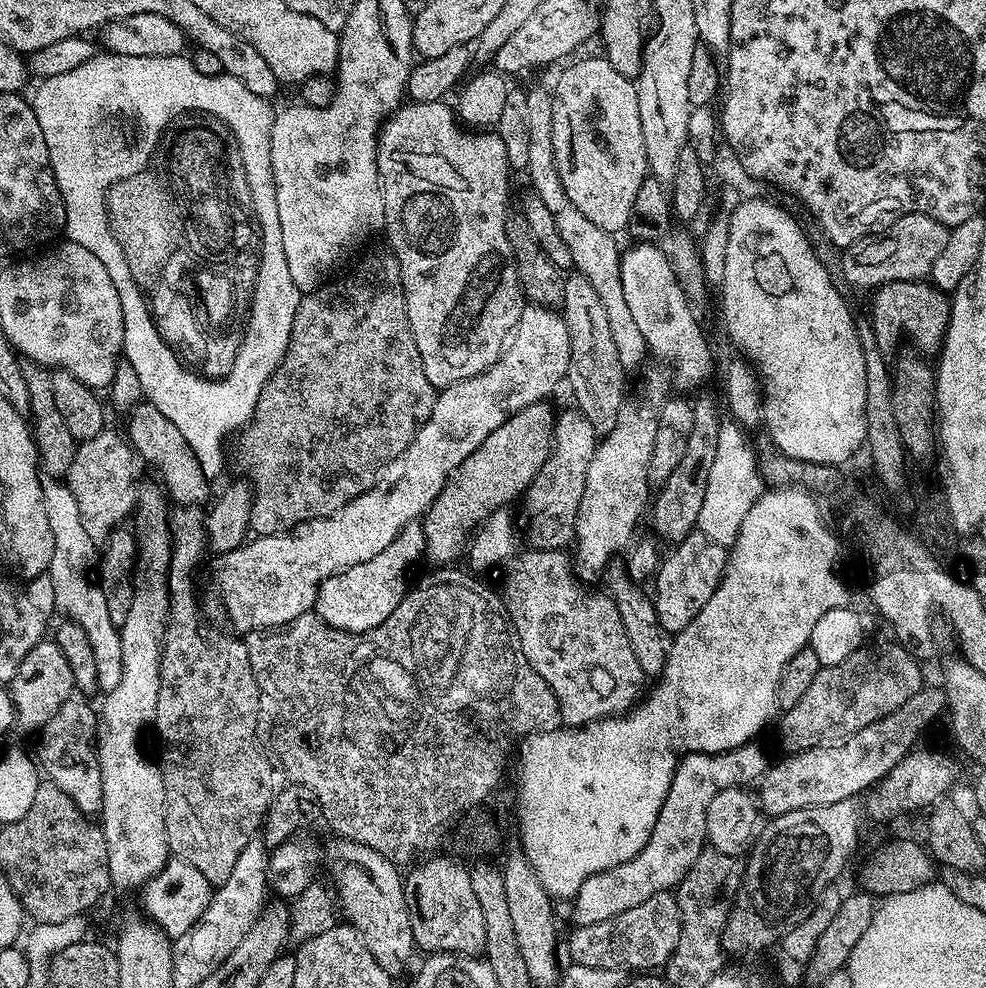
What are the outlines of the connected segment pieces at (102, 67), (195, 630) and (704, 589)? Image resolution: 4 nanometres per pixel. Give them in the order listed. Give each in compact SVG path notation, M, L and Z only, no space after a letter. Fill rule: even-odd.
M97 54L90 57L86 62L82 62L80 66L74 66L66 74L51 76L49 80L43 81L39 86L41 88L37 90L36 97L31 97L30 103L38 118L38 126L42 126L42 138L46 138L46 150L50 154L50 166L54 170L54 178L58 182L66 206L64 232L67 239L78 246L86 246L86 250L90 250L90 254L96 255L101 260L102 266L106 266L106 271L110 274L110 282L114 282L114 286L118 290L124 318L122 356L126 363L134 366L134 370L138 374L138 382L142 382L143 399L147 403L158 406L158 410L162 410L162 414L166 414L166 418L170 418L170 422L174 422L174 426L178 426L182 438L186 438L190 450L194 450L194 458L198 458L198 466L202 466L202 474L206 474L209 478L216 478L216 475L224 468L224 439L228 435L231 437L233 434L239 433L240 429L248 423L248 419L252 417L258 406L258 400L266 382L271 380L280 363L284 361L294 326L294 314L298 314L302 295L298 286L294 286L294 278L290 278L290 269L286 267L286 250L282 250L282 226L278 222L276 183L272 181L272 163L270 162L270 130L272 129L274 108L268 105L271 103L265 97L250 94L250 90L246 90L246 86L242 86L242 82L238 82L238 78L227 74L218 76L198 74L198 70L194 70L191 59L184 54L158 56L156 58L130 58L115 54ZM192 107L194 107L194 132L204 134L204 138L194 136L194 152L200 152L200 148L196 148L196 146L200 146L202 144L200 140L204 140L204 206L198 208L198 198L194 194L192 172L190 172L192 170L190 166L194 164L194 156L186 156L184 166L188 168L188 172L184 172L184 168L180 166L180 156L170 156L170 152L178 152L178 150L168 150L168 148L160 150L160 166L162 168L158 172L160 180L156 180L156 192L118 192L118 190L110 188L104 196L104 184L108 184L108 180L116 180L116 176L128 176L128 172L136 172L136 168L140 168L140 164L144 164L144 156L148 156L148 148L152 148L151 140L155 137L155 132L159 132L161 125L172 122L177 113L187 114ZM120 112L124 112L124 116L136 116L136 120L140 120L140 140L136 140L136 148L128 148L128 144L124 144L124 136L120 136L120 128L112 128L112 124L116 124L116 120L112 120L112 116L120 116ZM188 218L192 220L192 230L188 228L188 238L194 238L192 236L194 226L204 224L204 340L208 343L204 347L204 366L200 362L196 362L194 358L190 358L182 346L178 346L176 342L172 342L164 334L156 310L152 310L154 294L158 294L158 290L160 290L158 288L158 274L162 272L164 266L172 266L172 258L174 258L172 248L170 248L172 238L184 236L182 226L186 222L190 224Z
M176 506L170 512L170 527L172 529L172 561L168 567L168 627L164 629L164 642L160 646L160 685L158 686L158 706L156 713L152 719L151 727L156 728L156 756L154 752L154 760L158 765L160 773L162 774L162 782L166 790L166 798L164 799L164 813L166 814L166 842L168 843L168 851L177 860L185 860L190 862L190 866L194 866L194 870L198 870L207 880L213 885L218 886L222 882L226 882L226 878L230 875L230 869L234 866L234 861L238 858L238 854L242 854L242 849L246 846L246 842L250 842L261 829L264 821L264 815L268 813L268 807L274 795L274 783L272 784L272 772L274 773L273 765L270 763L267 755L262 751L261 745L258 743L258 725L260 722L260 687L254 678L254 670L250 666L250 654L248 653L247 643L239 635L233 634L231 631L219 632L216 628L211 628L210 625L204 624L204 620L200 617L200 604L196 601L196 567L200 564L200 559L206 553L206 533L204 530L204 522L206 516L199 507L196 506Z
M694 530L671 551L669 556L667 553L663 557L660 567L656 569L654 603L660 627L665 633L675 634L682 631L696 617L702 606L706 606L713 588L718 583L716 556L723 557L726 548L711 541L699 530Z

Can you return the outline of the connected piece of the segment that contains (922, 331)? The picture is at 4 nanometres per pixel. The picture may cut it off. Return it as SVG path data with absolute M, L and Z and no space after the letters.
M895 280L875 289L871 296L870 321L874 337L883 353L892 354L897 351L896 339L900 335L908 336L907 343L921 354L939 353L940 345L944 343L944 331L948 328L952 306L949 297L935 284L924 280Z

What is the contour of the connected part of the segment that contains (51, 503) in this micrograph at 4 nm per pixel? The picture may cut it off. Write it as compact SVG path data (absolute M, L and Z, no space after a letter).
M48 478L43 481L46 516L50 518L50 534L54 534L54 558L50 558L47 575L54 586L54 602L63 615L74 621L82 630L86 630L86 638L90 638L90 646L94 648L94 662L98 662L99 691L106 694L118 686L122 678L122 642L118 625L110 622L110 613L106 607L106 598L102 594L99 583L94 579L94 565L98 560L97 541L86 534L86 526L82 526L82 518L78 514L78 498L68 489L67 483L60 478Z

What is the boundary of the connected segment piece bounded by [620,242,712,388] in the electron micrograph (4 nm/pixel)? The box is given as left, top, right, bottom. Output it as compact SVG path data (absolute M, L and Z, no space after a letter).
M636 242L620 253L622 291L642 338L646 338L649 353L660 360L669 360L676 371L680 388L700 388L712 372L712 354L704 332L692 313L693 301L684 291L672 265L671 255L656 242Z

